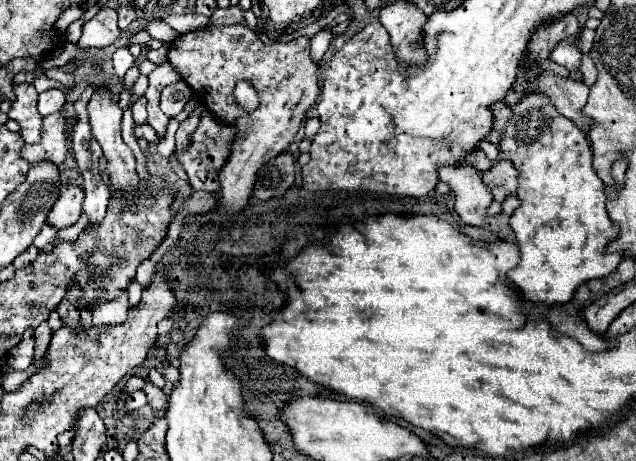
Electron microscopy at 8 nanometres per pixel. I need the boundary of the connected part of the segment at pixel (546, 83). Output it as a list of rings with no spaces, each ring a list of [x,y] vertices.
[[[543,70],[539,78],[539,90],[551,98],[551,102],[557,106],[557,110],[571,118],[579,128],[581,124],[591,124],[591,120],[583,120],[579,116],[579,108],[587,102],[589,86],[583,84],[583,80],[563,78],[551,70]]]

